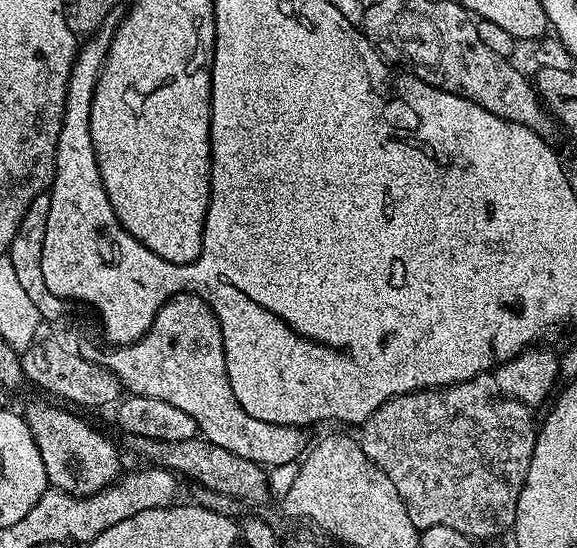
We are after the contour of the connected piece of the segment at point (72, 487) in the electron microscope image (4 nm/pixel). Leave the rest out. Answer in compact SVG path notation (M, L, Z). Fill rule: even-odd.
M32 403L23 408L22 414L38 445L38 453L42 453L48 482L55 490L87 497L117 482L122 471L119 453L115 445L102 432L95 431L86 420L46 403Z

